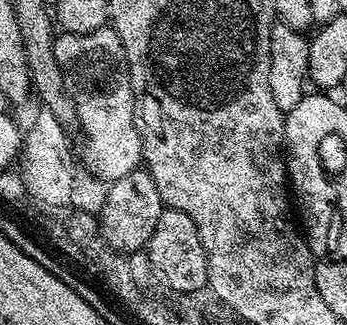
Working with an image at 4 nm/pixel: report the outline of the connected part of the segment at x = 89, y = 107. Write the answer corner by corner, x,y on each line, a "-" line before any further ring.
112,28
86,34
61,32
54,37
53,46
66,92
75,104
76,125
89,141
89,147
79,154
84,169
106,184
127,176
142,165
143,151
141,132
137,129
133,85
125,65
121,37

